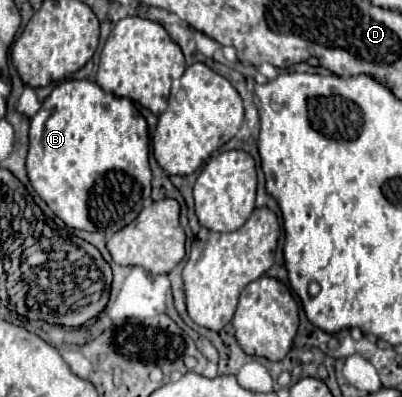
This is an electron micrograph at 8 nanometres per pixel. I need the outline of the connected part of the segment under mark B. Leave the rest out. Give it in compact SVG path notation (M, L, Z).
M65 80L53 88L53 92L43 100L41 110L31 118L31 130L29 130L29 154L27 154L27 174L31 180L33 190L47 202L47 206L71 228L89 230L89 232L101 232L105 238L121 230L123 226L131 224L139 210L149 206L151 200L151 168L149 168L149 133L147 122L141 116L141 112L133 106L129 98L121 98L115 94L107 94L101 90L97 82L91 80Z

